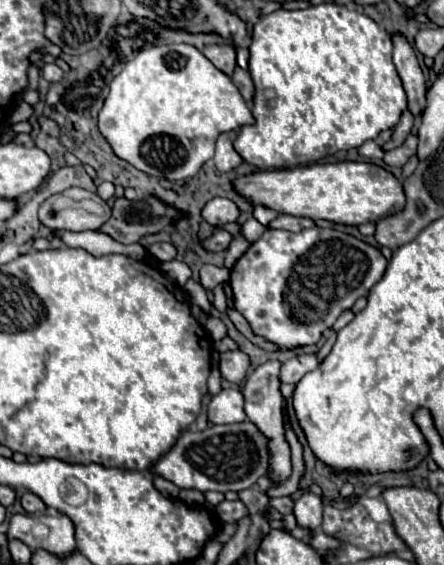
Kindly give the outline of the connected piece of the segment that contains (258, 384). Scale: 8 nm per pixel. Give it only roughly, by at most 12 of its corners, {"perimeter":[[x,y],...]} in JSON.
{"perimeter":[[279,362],[261,364],[245,382],[245,414],[267,438],[269,480],[291,476],[283,426]]}

